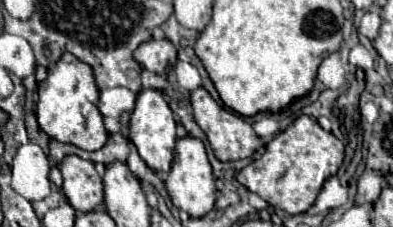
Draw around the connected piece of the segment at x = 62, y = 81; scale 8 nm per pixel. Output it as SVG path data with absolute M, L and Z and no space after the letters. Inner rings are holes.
M65 52L53 68L49 68L47 78L39 82L39 102L37 112L39 114L39 126L43 132L47 132L53 140L75 144L83 150L99 150L107 138L109 132L103 126L103 116L97 108L99 102L99 88L95 84L93 68L73 54Z

